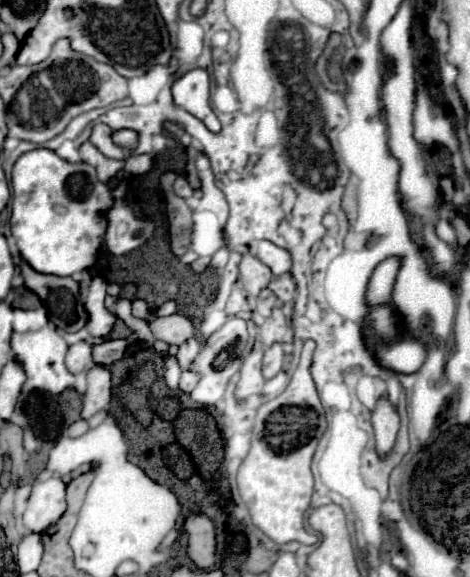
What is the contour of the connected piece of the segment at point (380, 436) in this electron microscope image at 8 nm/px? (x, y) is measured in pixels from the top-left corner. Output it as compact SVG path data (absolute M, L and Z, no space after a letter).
M381 396L377 400L375 410L371 412L371 422L373 422L373 430L375 430L375 442L377 442L377 452L381 456L391 452L391 446L397 438L397 430L399 430L399 414L397 408L389 402L387 396Z

